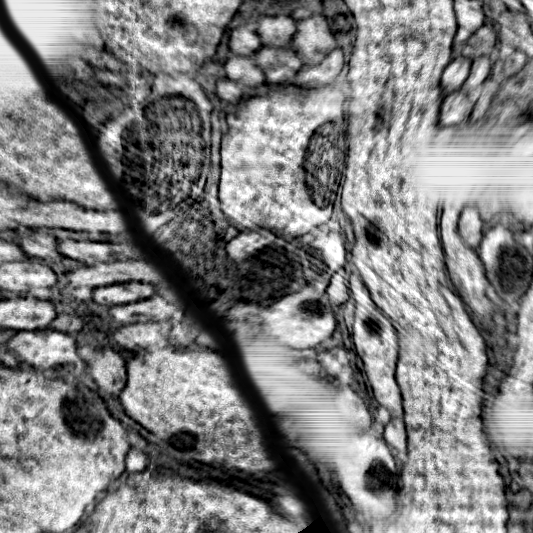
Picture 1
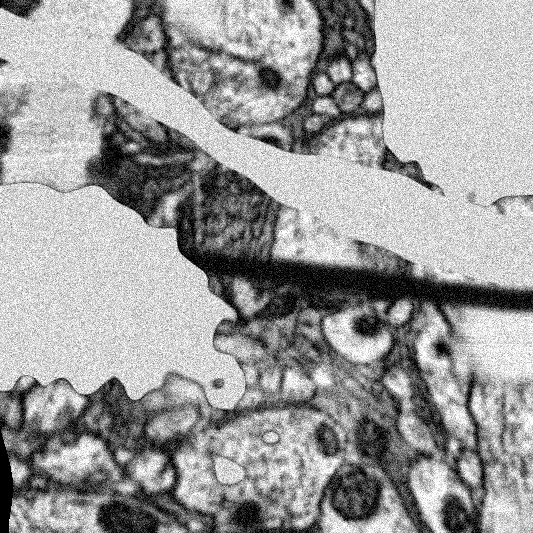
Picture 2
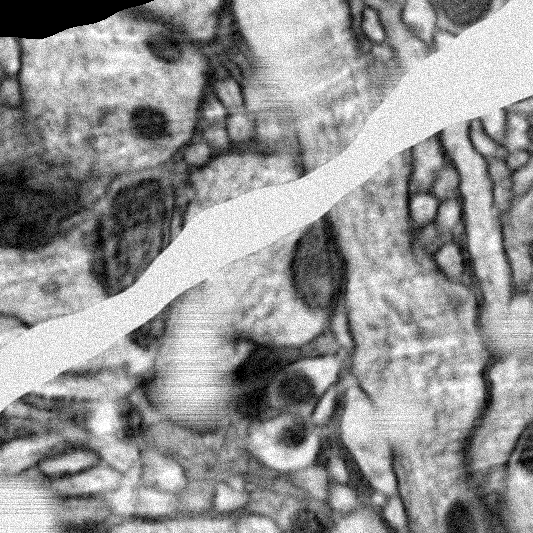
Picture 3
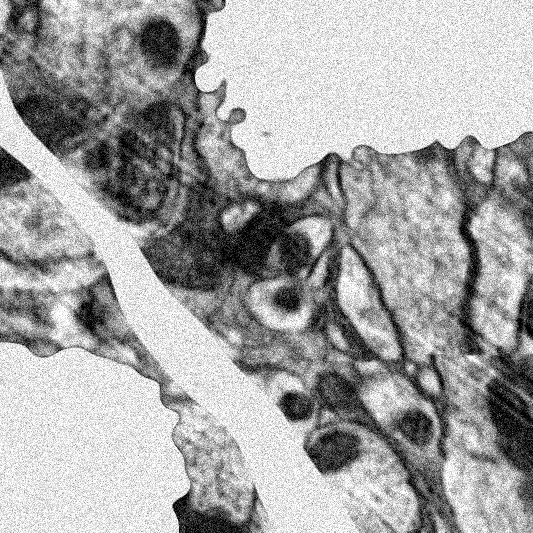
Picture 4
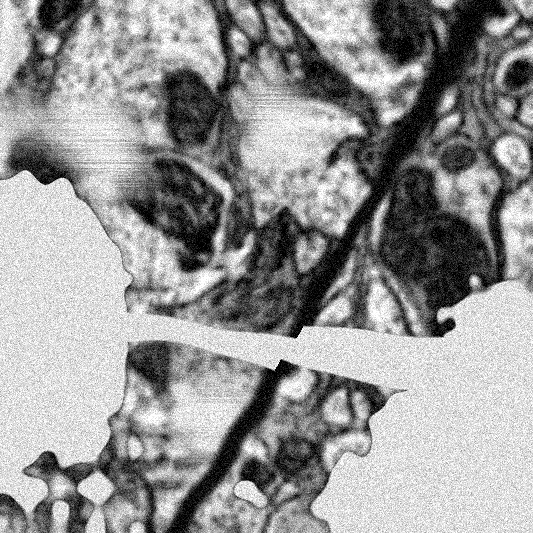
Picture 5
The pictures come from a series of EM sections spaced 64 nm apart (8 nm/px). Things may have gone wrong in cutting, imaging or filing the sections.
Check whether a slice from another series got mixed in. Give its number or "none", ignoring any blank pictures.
none

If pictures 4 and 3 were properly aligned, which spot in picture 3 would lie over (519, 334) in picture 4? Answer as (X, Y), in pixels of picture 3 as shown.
(508, 463)

